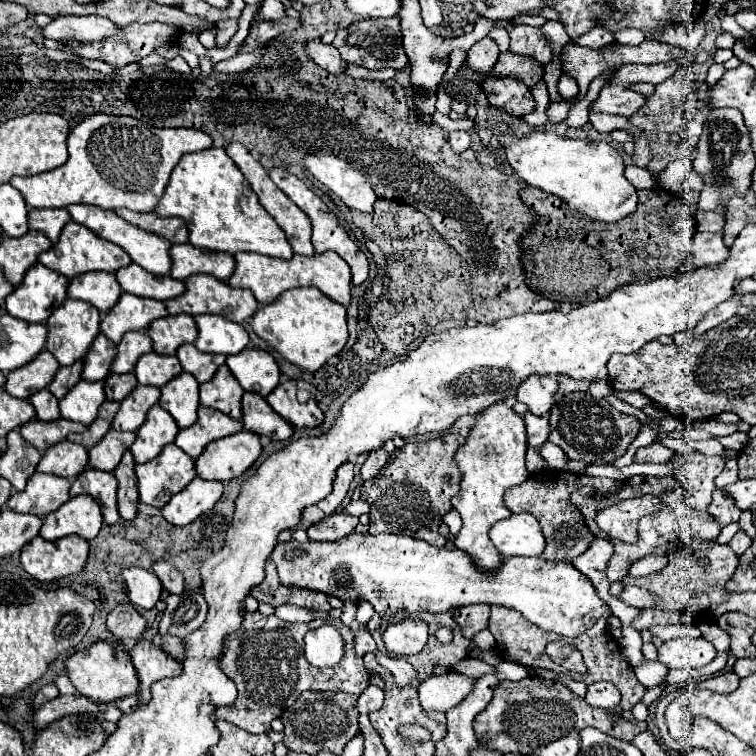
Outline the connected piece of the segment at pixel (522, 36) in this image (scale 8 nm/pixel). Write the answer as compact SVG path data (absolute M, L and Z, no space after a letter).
M514 26L510 30L510 52L520 56L530 56L542 66L550 62L552 50L544 40L542 32L532 26Z

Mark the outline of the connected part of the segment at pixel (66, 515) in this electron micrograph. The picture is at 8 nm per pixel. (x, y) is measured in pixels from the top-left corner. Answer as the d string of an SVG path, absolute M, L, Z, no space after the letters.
M74 496L66 504L62 504L56 512L44 518L40 528L40 536L44 540L58 540L62 536L78 534L86 540L96 538L102 526L100 506L90 496Z

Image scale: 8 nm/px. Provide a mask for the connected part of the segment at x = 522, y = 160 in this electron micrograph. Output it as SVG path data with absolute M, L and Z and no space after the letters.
M530 132L528 136L502 134L498 140L518 178L534 188L558 196L570 210L600 222L618 222L636 210L636 188L624 176L622 156L610 148L608 142L560 138L552 132Z

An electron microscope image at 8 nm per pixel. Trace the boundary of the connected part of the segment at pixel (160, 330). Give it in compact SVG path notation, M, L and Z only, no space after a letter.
M178 314L154 320L148 328L148 336L154 342L154 352L176 354L178 346L196 340L198 328L190 314Z

